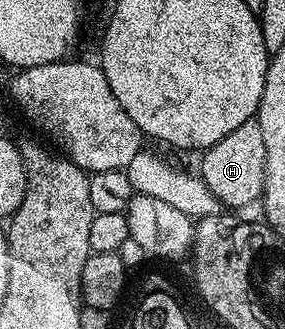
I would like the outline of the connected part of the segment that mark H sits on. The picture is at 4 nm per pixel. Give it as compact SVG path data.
M256 118L243 122L243 126L238 126L236 130L231 130L227 138L219 138L215 146L204 149L201 160L199 175L201 180L215 194L215 198L226 209L245 208L248 204L256 205L261 199L261 194L265 190L265 163L267 162L267 150L263 147L263 133L259 131L259 122Z

